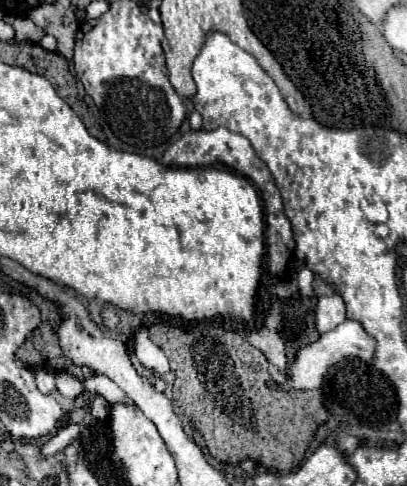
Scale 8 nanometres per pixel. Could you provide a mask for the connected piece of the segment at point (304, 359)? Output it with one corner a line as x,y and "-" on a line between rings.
344,320
342,324
338,324
334,330
326,332
320,336
320,340
308,344
306,348
302,348
294,362
288,366
288,378
286,382
280,386
284,390
318,390
322,386
322,376
326,374
326,370
344,360
344,358
360,358
362,362
372,364
376,354
376,340
374,336
370,336
364,326
356,320

